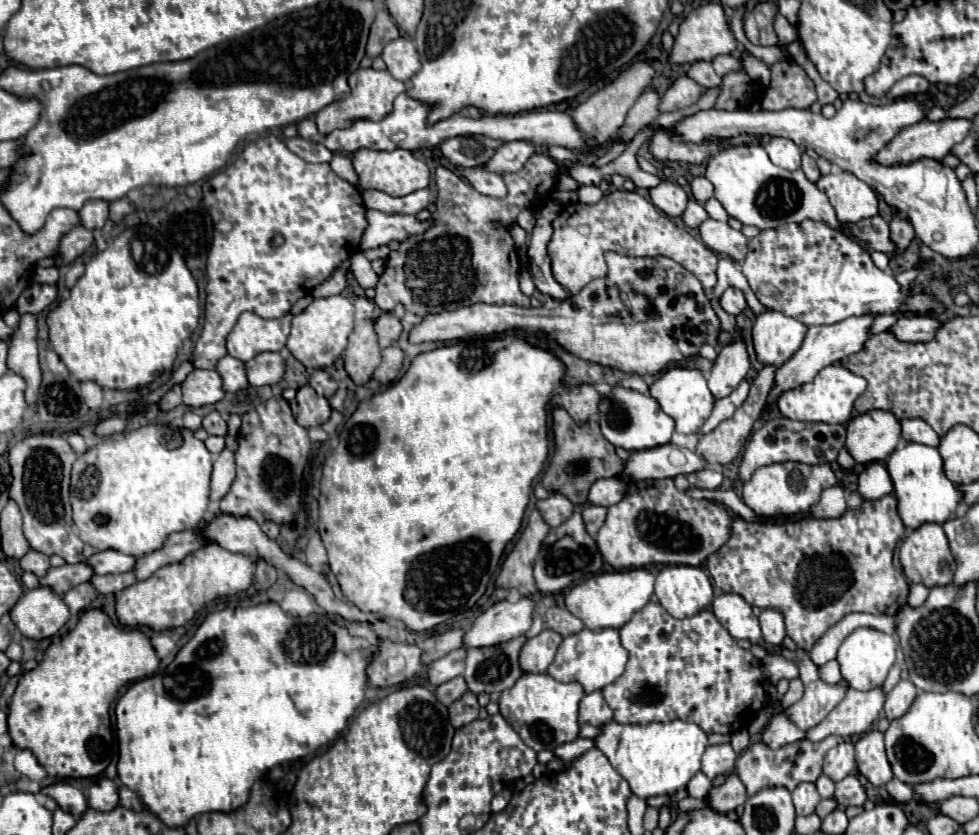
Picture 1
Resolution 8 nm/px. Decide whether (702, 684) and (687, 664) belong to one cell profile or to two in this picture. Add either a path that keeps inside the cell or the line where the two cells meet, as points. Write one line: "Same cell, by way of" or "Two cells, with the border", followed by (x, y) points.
Same cell, by way of (703, 676)

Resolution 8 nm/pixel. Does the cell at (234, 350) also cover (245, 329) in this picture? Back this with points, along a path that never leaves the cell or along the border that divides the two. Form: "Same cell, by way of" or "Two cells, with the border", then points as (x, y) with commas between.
Same cell, by way of (231, 346), (242, 335)

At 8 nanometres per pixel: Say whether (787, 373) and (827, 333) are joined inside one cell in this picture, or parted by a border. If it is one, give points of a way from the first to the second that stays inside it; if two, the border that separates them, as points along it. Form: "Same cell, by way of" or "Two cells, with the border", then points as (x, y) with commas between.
Same cell, by way of (807, 364)

